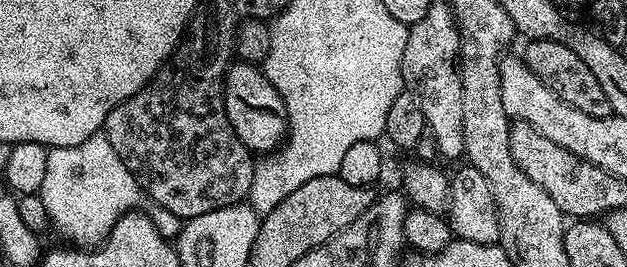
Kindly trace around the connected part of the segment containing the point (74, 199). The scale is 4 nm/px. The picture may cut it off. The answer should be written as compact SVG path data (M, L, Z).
M96 134L85 138L81 146L65 146L53 148L48 151L45 178L42 179L37 195L47 212L47 219L52 225L56 224L67 236L72 236L74 243L79 246L98 246L111 234L111 227L116 224L120 216L132 211L139 210L147 213L148 218L159 227L159 232L165 239L174 241L175 237L183 229L184 221L177 214L165 210L159 204L145 199L141 186L129 174L125 162L117 158L117 150L109 146L106 135Z

